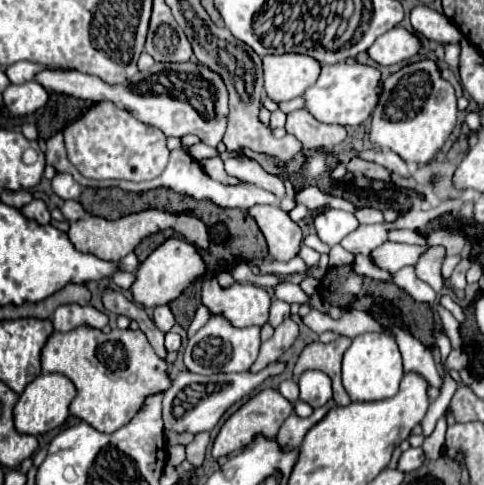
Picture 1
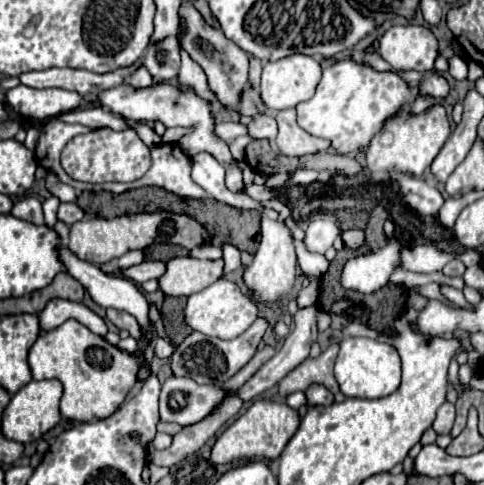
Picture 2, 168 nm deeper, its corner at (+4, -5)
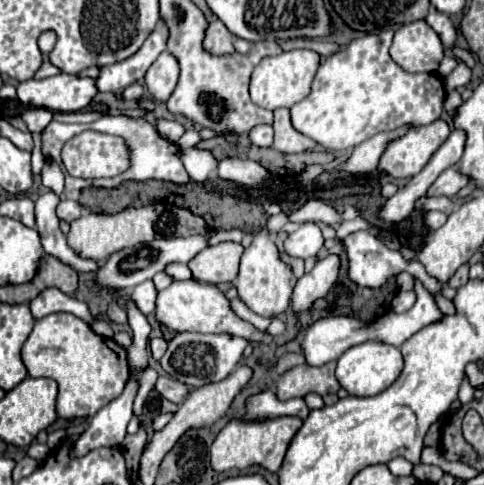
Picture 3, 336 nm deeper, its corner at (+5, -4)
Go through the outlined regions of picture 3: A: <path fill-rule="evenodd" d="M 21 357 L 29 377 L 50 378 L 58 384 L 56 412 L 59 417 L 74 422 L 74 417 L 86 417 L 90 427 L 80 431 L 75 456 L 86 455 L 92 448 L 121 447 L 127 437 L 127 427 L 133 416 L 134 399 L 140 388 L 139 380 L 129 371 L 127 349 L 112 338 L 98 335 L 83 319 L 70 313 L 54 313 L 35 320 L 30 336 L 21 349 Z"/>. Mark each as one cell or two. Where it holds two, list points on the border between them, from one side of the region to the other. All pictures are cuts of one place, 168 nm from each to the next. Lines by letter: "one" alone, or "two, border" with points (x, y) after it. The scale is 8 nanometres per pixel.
A: two, border (132, 375), (116, 398), (110, 400), (87, 419)

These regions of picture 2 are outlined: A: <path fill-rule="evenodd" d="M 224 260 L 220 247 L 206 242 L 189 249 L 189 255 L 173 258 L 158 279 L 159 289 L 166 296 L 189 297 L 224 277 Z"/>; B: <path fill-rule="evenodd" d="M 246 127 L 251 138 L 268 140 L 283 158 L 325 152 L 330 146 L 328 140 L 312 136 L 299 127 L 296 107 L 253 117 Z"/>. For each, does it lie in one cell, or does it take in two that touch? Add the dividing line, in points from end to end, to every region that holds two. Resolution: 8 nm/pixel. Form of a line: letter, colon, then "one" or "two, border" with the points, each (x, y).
A: two, border (187, 255), (198, 258), (221, 259)
B: two, border (273, 113), (277, 124), (277, 132), (273, 143)

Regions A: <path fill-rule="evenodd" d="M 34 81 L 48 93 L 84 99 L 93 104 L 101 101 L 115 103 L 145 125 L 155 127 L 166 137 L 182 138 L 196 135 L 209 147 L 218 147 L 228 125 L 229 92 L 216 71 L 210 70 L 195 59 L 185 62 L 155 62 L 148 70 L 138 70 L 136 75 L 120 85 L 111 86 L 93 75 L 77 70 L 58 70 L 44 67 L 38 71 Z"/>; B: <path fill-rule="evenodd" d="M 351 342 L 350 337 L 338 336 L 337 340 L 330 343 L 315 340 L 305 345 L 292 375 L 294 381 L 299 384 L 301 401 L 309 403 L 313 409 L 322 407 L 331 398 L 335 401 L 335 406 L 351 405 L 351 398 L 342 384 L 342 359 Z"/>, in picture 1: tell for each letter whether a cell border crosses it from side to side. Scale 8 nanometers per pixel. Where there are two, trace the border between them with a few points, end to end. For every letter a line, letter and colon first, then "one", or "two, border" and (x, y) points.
A: one
B: two, border (296, 382), (296, 379), (305, 370), (321, 370), (331, 381), (332, 397)

